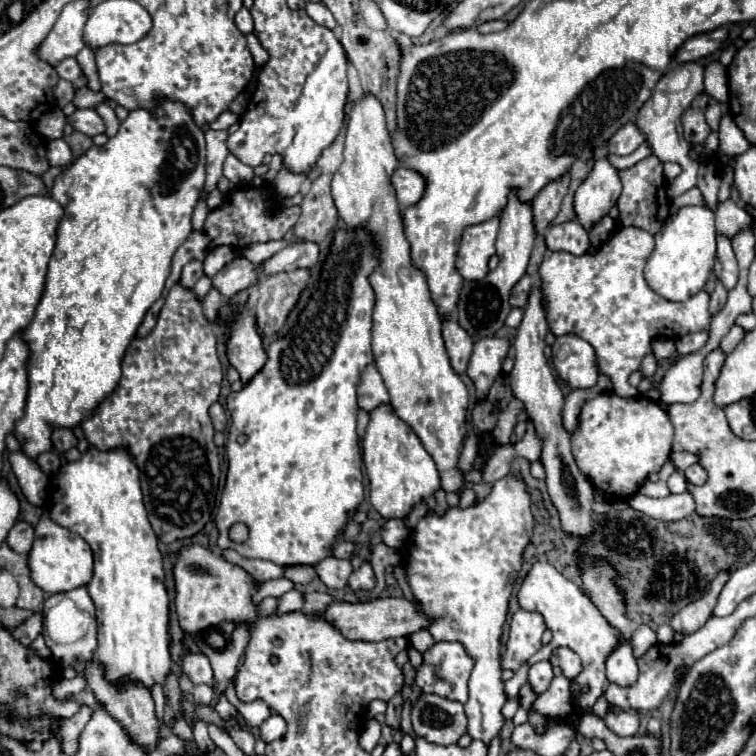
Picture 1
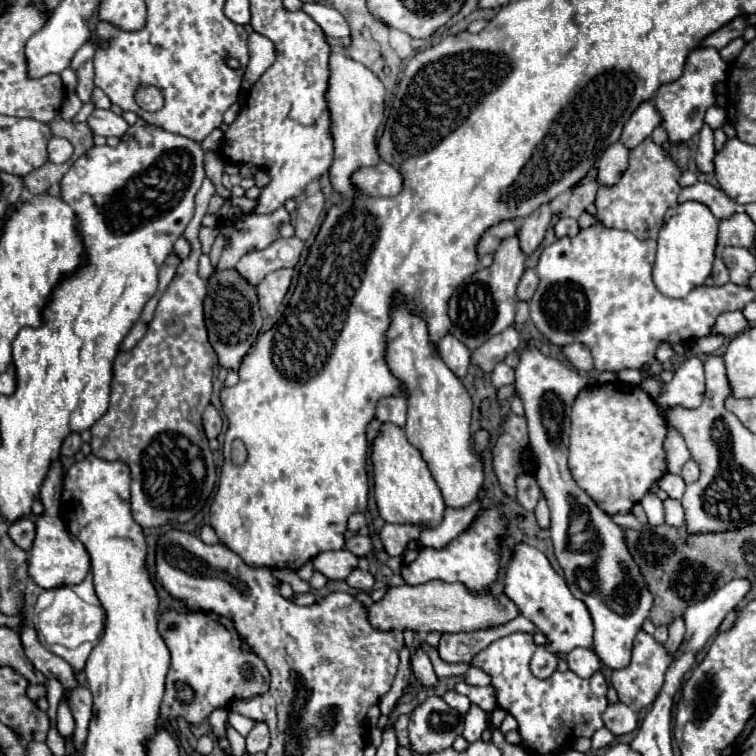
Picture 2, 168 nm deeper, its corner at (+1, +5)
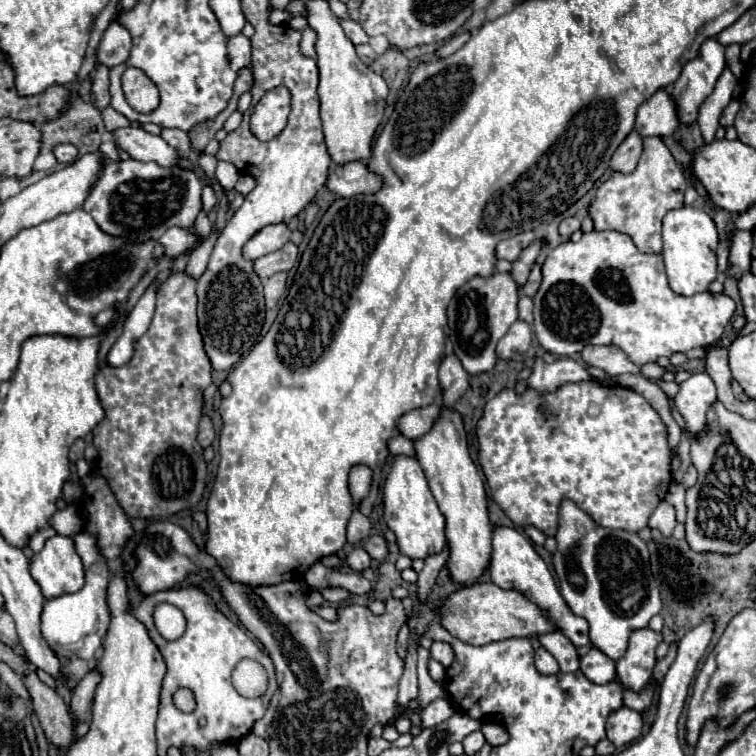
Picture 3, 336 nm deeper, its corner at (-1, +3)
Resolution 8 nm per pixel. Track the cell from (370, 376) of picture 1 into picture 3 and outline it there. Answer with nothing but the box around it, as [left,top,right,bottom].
[397,404,441,438]

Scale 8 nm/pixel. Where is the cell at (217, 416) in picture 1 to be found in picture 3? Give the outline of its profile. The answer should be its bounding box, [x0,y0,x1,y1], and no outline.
[197,416,215,448]

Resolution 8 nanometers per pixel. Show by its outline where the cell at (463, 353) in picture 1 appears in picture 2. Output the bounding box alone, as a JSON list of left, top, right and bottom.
[437,336,471,378]

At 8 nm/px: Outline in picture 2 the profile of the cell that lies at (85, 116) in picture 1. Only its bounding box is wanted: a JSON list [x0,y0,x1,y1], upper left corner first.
[87,110,129,138]

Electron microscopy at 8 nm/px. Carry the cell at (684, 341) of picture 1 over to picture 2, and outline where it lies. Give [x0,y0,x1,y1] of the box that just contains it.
[715,312,749,336]

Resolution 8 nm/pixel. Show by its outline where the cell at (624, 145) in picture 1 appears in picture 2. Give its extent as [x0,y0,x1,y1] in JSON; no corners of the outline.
[621,100,663,148]

